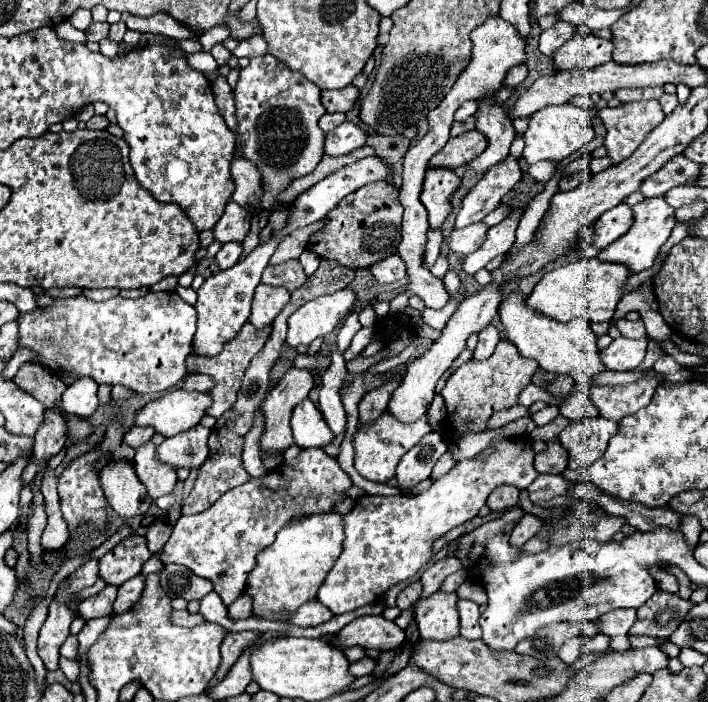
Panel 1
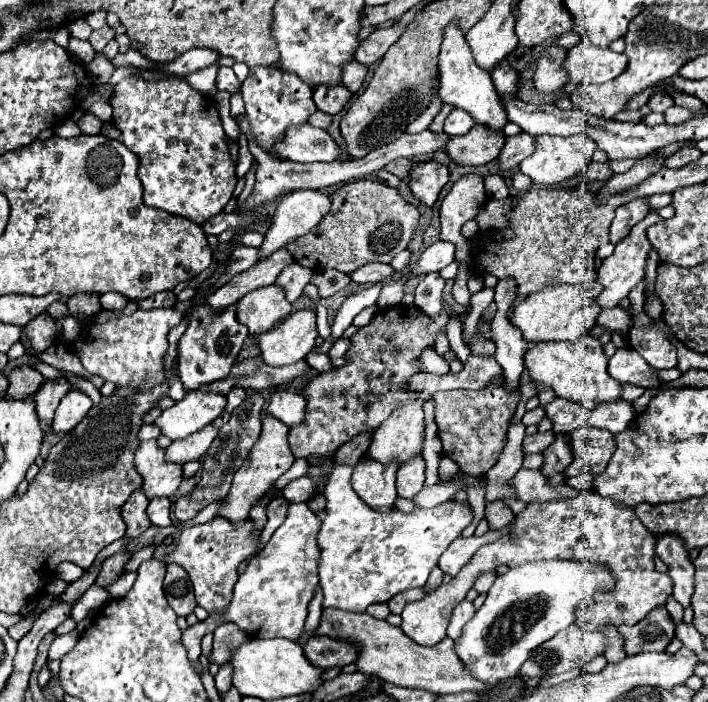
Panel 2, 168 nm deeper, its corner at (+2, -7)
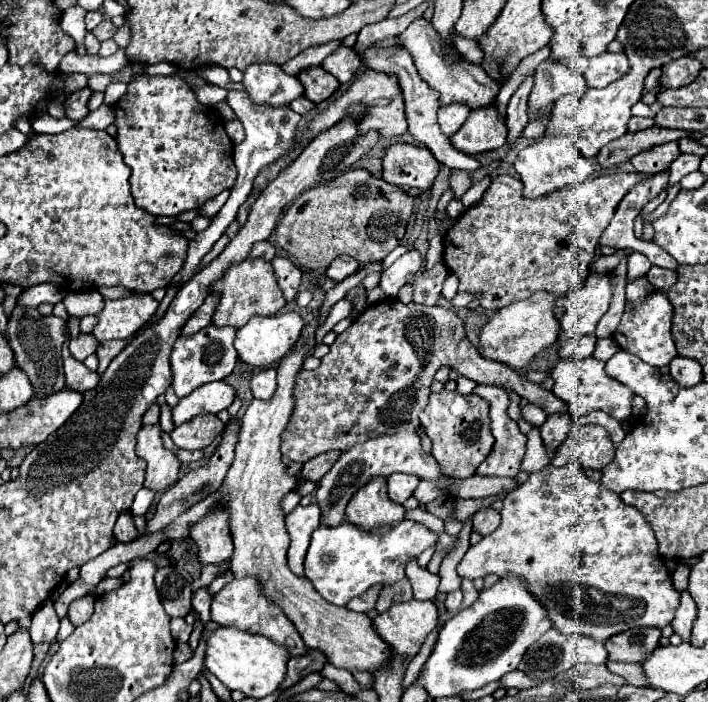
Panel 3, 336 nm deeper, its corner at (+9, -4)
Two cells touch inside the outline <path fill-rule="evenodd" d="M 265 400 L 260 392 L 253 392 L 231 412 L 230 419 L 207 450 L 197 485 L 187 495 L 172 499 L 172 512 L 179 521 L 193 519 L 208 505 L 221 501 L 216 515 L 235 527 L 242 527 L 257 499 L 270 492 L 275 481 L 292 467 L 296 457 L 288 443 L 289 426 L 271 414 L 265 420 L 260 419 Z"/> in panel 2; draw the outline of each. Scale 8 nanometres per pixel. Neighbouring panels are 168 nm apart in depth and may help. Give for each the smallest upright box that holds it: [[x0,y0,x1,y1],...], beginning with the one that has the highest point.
[[172,392,265,521],[216,414,296,527]]

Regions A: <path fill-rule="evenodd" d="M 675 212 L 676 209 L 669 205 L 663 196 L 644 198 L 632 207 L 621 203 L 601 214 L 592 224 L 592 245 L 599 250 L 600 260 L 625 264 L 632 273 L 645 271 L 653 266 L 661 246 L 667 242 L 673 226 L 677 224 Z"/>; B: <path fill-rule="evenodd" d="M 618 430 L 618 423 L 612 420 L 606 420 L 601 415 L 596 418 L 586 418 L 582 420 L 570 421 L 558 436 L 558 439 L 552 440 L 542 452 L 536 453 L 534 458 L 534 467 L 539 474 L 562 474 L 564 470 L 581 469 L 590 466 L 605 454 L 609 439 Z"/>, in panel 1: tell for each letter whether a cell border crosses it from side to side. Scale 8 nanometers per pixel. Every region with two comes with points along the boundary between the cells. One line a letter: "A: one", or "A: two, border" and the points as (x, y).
A: two, border (632, 207), (632, 221), (628, 228), (615, 241), (599, 251)
B: two, border (558, 439), (557, 441), (567, 452), (568, 467)

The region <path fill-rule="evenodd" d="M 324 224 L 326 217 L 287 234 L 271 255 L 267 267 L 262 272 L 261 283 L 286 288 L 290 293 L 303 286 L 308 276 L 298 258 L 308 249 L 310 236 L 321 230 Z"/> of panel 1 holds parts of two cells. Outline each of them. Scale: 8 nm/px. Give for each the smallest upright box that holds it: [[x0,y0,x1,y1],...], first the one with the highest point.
[[268,217,326,265],[261,259,307,293]]

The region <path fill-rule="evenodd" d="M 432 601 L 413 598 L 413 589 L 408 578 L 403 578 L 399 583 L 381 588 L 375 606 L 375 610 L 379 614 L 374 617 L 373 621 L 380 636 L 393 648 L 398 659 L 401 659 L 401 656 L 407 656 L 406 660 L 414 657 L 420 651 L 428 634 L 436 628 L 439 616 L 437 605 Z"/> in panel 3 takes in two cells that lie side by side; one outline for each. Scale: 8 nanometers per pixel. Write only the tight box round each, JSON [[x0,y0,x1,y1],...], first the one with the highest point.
[[375,578,413,613],[374,597,439,660]]

